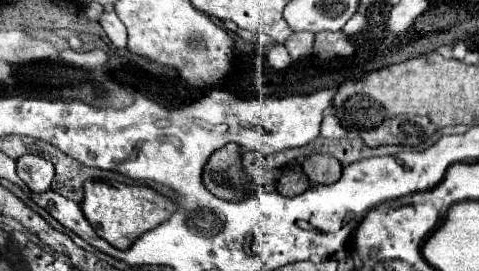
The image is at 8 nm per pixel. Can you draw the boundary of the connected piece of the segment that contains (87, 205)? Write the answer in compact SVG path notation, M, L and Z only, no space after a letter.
M87 181L81 209L99 237L103 237L117 249L127 249L145 231L167 221L177 211L177 203L147 185L115 185L111 181Z

